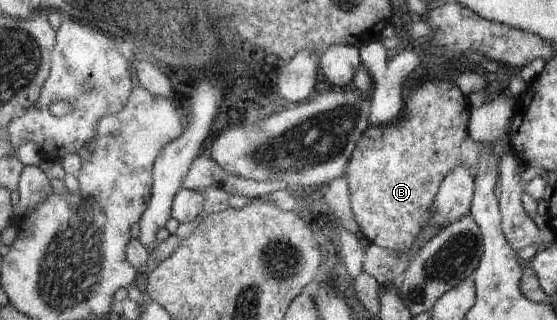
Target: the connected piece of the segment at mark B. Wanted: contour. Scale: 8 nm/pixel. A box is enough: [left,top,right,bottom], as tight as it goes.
[346,81,482,253]

